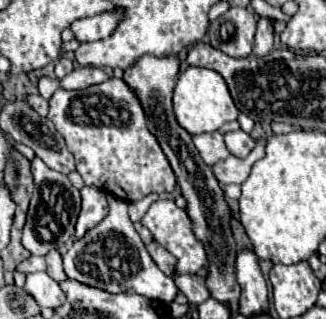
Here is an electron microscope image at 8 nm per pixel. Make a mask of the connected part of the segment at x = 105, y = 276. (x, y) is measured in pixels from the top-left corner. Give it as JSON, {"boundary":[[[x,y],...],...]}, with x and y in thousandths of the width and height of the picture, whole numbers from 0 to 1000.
{"boundary":[[[328,608],[334,633],[334,671],[279,715],[248,752],[230,752],[224,771],[193,803],[193,840],[212,871],[230,871],[267,897],[298,897],[328,915],[420,915],[433,928],[451,928],[463,940],[488,947],[531,947],[549,922],[537,884],[525,884],[518,865],[506,865],[482,828],[451,796],[426,734],[408,715],[408,696],[390,671],[390,633]]]}

